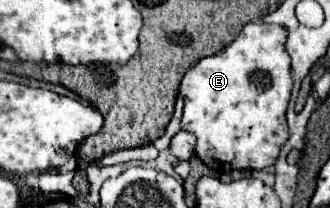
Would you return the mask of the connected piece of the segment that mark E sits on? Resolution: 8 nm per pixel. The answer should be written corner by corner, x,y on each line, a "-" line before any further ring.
247,23
239,37
223,51
203,57
183,77
179,93
185,99
185,111
181,129
191,131
197,137
195,155
213,171
233,169
265,169
275,163
281,147
285,145
287,121
285,111
291,97
291,59
285,53
285,29
267,23

